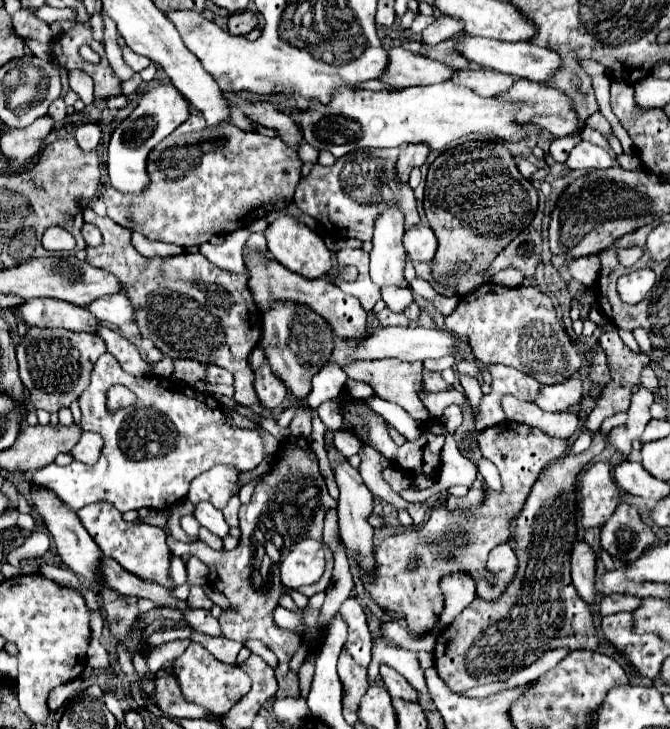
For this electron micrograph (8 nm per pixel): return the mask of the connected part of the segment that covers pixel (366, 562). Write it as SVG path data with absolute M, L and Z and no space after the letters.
M339 460L335 466L333 466L333 474L337 478L337 486L339 486L339 506L337 506L337 512L339 512L339 530L341 530L341 536L345 540L345 546L347 548L353 548L359 552L359 558L357 558L357 564L365 568L365 572L373 572L373 558L371 558L371 548L373 548L373 528L371 524L367 522L367 516L371 514L373 510L373 494L369 492L369 488L363 484L361 480L361 474L357 468L353 468L349 464L349 460Z

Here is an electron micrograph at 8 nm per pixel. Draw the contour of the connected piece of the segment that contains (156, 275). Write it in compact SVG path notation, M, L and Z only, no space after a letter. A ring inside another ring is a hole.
M85 210L85 222L95 224L103 234L99 248L87 248L87 262L117 276L121 290L135 308L135 324L143 338L149 338L165 356L193 358L201 364L217 364L235 376L235 400L253 408L260 416L265 408L253 390L249 354L261 340L259 308L247 288L247 276L231 274L213 266L201 252L179 256L145 258L131 244L131 230L107 216Z

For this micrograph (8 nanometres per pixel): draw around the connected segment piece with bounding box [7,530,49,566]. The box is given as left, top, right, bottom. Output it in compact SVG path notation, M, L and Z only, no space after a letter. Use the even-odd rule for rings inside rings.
M35 530L35 532L31 532L31 534L25 538L23 546L19 546L19 548L15 548L15 550L11 550L11 552L7 554L7 562L13 564L13 566L19 566L21 560L41 558L47 550L49 550L49 536Z

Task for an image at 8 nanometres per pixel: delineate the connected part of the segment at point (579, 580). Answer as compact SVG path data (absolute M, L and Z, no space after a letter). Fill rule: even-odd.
M575 540L571 552L571 578L585 602L595 602L595 552L587 542Z

